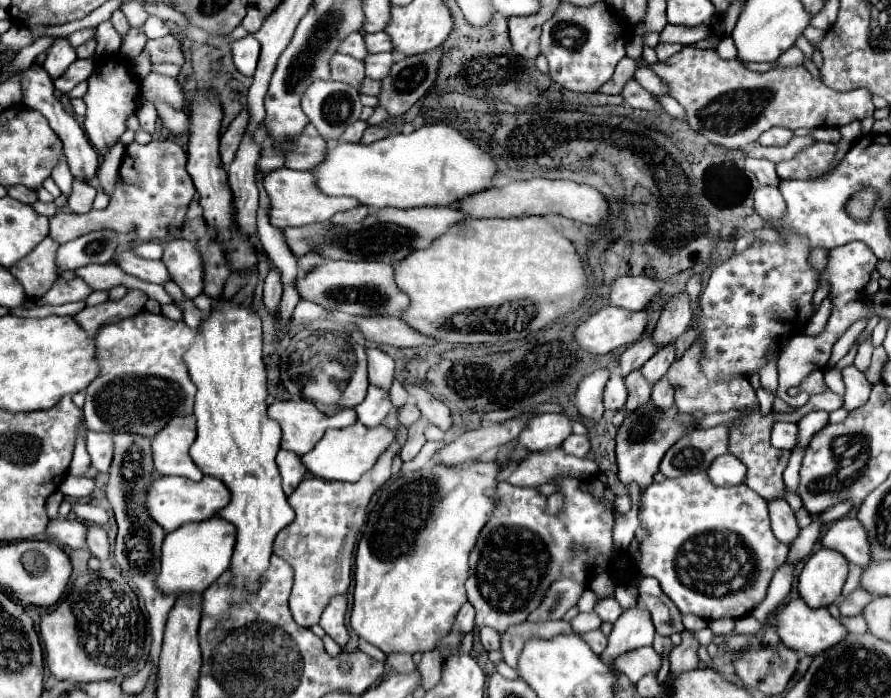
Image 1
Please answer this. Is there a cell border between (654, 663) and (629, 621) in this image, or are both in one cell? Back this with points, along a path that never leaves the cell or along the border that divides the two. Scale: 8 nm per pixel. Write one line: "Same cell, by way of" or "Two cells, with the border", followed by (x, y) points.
Two cells, with the border (620, 674), (616, 668), (616, 660), (620, 658), (621, 655), (628, 654), (629, 651), (634, 651), (640, 649), (641, 647), (651, 646)

